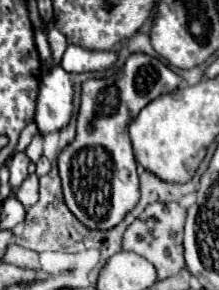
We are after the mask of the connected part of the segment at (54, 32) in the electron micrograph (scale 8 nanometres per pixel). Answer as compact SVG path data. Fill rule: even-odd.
M51 25L51 31L47 33L47 41L49 41L49 47L51 47L51 65L57 65L63 57L65 47L67 47L67 39L59 29L55 29Z

